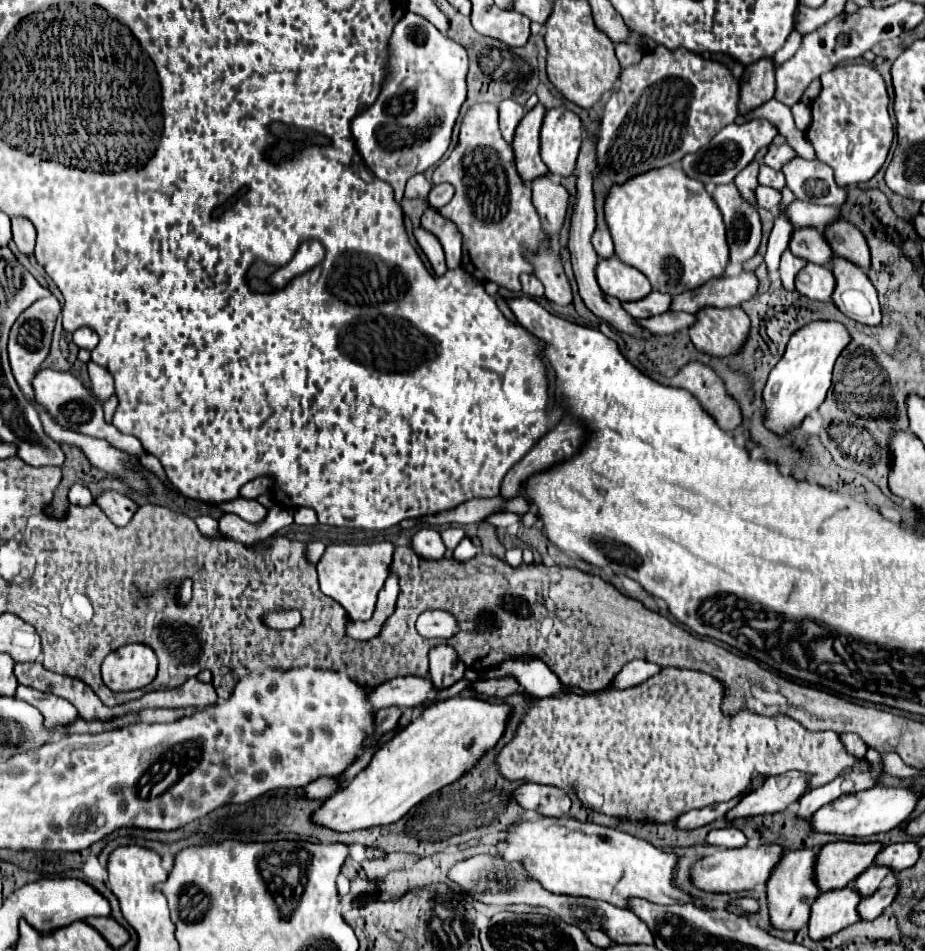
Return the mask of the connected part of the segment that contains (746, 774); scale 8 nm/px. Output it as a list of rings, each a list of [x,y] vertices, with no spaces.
[[[662,668],[646,682],[626,690],[602,690],[590,696],[568,692],[534,700],[514,740],[498,754],[498,768],[504,778],[526,778],[558,788],[574,784],[578,798],[592,810],[618,818],[650,818],[654,822],[672,822],[688,810],[740,796],[750,786],[752,772],[776,776],[788,770],[802,770],[812,774],[810,788],[816,788],[828,784],[846,768],[864,770],[864,766],[868,766],[864,760],[852,758],[844,750],[836,732],[810,732],[792,718],[764,718],[748,710],[732,718],[724,716],[720,682],[710,674],[678,668]]]

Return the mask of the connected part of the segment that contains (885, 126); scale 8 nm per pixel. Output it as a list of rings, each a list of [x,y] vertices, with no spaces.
[[[868,62],[838,66],[822,74],[820,80],[822,92],[812,104],[812,126],[808,128],[808,140],[814,146],[816,160],[834,170],[834,180],[840,188],[868,182],[886,162],[894,140],[886,84]]]

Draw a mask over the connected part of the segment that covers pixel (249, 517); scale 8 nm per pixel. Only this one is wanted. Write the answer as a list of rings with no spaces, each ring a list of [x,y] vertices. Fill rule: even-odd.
[[[234,498],[230,502],[224,502],[224,504],[216,504],[222,512],[232,512],[232,514],[238,514],[242,520],[250,522],[250,524],[260,524],[266,514],[268,514],[268,508],[264,508],[262,504],[258,504],[256,500],[244,500],[244,498]]]

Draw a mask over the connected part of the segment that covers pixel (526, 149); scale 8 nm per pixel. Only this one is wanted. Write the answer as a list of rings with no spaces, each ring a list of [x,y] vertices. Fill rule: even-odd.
[[[536,104],[520,122],[514,136],[514,156],[516,156],[516,170],[520,178],[530,184],[540,176],[548,174],[546,164],[540,158],[540,126],[544,118],[546,108],[542,104]]]

